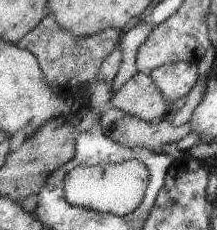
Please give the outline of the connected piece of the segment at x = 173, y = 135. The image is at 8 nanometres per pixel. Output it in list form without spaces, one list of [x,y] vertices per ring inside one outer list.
[[[111,106],[100,117],[99,122],[108,139],[130,149],[140,147],[152,150],[166,143],[176,143],[192,131],[190,122],[180,127],[174,127],[164,120],[145,122]]]

